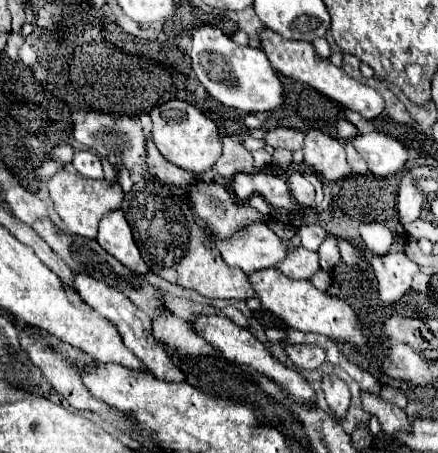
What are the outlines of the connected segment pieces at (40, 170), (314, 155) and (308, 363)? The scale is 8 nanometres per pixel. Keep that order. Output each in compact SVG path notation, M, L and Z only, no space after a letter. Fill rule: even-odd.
M48 160L42 163L37 169L35 169L36 175L43 180L49 179L56 172L59 171L63 166L57 162Z
M309 131L305 135L303 155L305 165L311 167L325 181L337 181L353 173L345 157L343 143L321 131Z
M287 345L285 355L293 361L295 367L301 367L307 371L319 369L327 361L325 349L321 349L317 345Z

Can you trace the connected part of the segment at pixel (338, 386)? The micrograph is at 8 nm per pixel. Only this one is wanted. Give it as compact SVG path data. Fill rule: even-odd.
M337 375L323 377L323 393L325 393L329 409L333 411L333 415L341 423L345 419L349 403L351 403L351 393L349 393L347 385Z

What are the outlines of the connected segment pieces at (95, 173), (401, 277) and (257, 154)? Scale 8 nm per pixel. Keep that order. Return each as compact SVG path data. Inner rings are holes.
M77 151L71 165L85 177L89 179L103 179L103 169L101 169L101 163L99 159L89 153L89 151Z
M387 253L383 257L371 257L371 269L377 281L379 299L387 305L399 301L411 287L413 275L421 269L405 253Z
M264 149L252 151L251 154L254 159L254 165L258 170L272 164L272 155Z

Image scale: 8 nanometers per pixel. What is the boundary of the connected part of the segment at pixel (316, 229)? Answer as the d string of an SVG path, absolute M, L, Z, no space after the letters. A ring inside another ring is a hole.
M297 225L295 231L301 239L301 245L305 249L311 249L311 251L315 251L319 247L319 243L323 241L323 237L325 237L325 231L319 225Z

